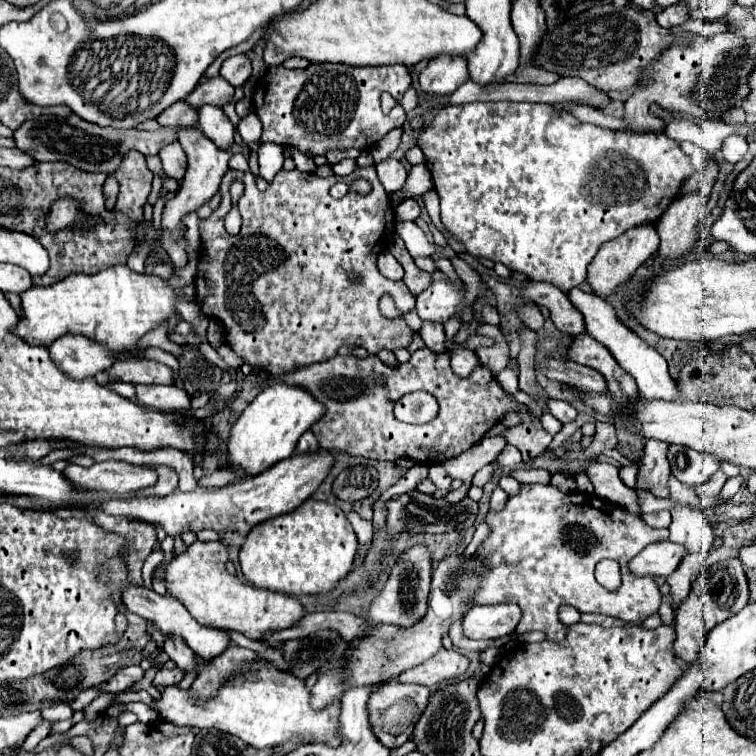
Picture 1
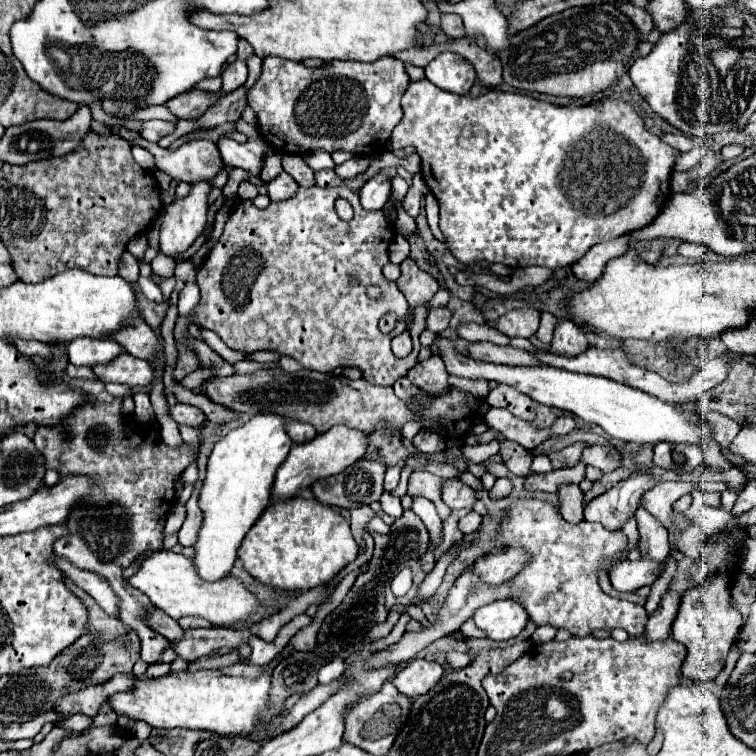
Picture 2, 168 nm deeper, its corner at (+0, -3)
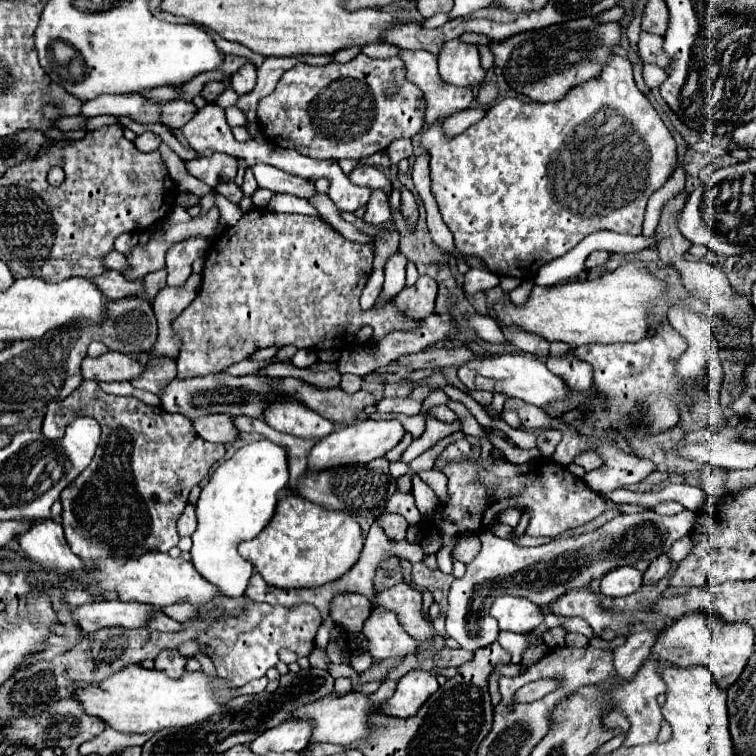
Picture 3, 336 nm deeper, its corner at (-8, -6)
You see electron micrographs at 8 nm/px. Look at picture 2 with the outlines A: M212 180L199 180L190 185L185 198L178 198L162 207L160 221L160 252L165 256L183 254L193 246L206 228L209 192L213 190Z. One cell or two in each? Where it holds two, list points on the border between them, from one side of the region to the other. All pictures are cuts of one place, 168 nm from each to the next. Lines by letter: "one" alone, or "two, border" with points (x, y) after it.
A: one

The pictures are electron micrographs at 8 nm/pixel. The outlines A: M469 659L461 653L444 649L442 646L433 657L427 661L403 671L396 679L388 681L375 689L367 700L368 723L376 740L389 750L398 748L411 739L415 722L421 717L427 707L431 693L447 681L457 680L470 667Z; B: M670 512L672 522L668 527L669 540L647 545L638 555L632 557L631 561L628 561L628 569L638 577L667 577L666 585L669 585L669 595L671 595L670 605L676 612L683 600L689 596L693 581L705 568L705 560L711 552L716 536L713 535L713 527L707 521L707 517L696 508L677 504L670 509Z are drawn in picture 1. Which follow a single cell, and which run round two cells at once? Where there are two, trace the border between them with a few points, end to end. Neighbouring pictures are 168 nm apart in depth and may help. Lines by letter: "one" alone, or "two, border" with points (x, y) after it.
A: two, border (395, 679), (403, 683), (424, 685), (432, 691)
B: two, border (668, 540), (680, 544), (685, 550), (685, 554), (667, 577)

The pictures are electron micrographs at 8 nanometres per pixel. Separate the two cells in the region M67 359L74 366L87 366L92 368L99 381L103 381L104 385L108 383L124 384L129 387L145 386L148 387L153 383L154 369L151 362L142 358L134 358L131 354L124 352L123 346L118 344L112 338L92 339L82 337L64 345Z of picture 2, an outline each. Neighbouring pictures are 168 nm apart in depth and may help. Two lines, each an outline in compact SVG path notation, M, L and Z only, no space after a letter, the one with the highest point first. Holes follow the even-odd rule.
M82 337L64 345L67 359L74 366L87 366L94 369L98 364L109 364L119 355L123 354L124 348L112 338L92 339Z
M123 352L109 364L98 364L92 371L99 381L104 382L104 385L115 383L129 387L148 387L152 385L154 377L150 361L134 358L127 352Z

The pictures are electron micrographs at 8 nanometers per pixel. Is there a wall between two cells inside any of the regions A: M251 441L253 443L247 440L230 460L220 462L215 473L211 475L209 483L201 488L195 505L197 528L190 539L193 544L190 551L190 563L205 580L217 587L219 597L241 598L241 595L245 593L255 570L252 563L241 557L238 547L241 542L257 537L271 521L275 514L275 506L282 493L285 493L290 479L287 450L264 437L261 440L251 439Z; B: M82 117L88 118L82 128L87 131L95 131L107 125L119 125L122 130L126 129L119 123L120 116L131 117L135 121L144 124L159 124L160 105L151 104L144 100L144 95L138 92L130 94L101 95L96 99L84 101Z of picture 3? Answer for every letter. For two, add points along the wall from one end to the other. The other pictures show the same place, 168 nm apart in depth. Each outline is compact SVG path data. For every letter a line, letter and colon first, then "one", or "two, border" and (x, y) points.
A: one
B: two, border (88, 118), (95, 114), (109, 114), (118, 118)

